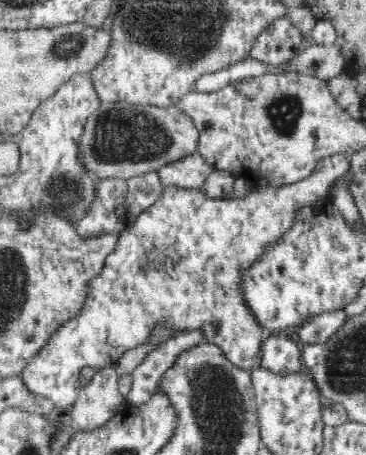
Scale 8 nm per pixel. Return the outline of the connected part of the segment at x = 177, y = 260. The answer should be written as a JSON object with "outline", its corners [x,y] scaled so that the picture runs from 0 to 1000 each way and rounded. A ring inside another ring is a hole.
{"outline":[[[956,336],[899,341],[872,354],[858,380],[817,404],[751,418],[713,411],[667,440],[631,429],[609,440],[566,437],[552,415],[445,415],[440,433],[328,512],[317,552],[287,576],[276,604],[249,618],[227,688],[161,719],[134,754],[74,796],[55,824],[74,862],[96,875],[139,879],[161,899],[202,890],[219,859],[219,811],[230,802],[260,804],[260,811],[314,802],[339,771],[391,754],[434,708],[473,716],[484,732],[555,721],[560,749],[593,756],[645,804],[675,815],[708,807],[710,758],[727,734],[699,714],[656,657],[650,618],[661,596],[719,560],[735,530],[757,530],[795,495],[806,457],[893,433],[915,398],[951,387],[954,367]]]}

